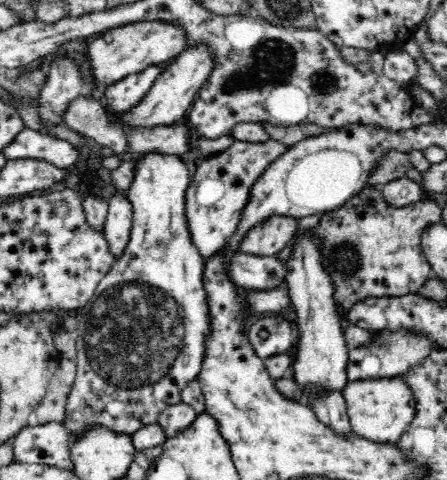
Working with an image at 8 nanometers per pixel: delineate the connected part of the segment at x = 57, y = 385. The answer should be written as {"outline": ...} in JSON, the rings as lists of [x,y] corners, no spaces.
{"outline":[[[62,358],[60,360],[41,403],[29,415],[27,426],[35,427],[51,422],[64,425],[67,415],[67,398],[76,378],[76,369],[75,359]]]}

